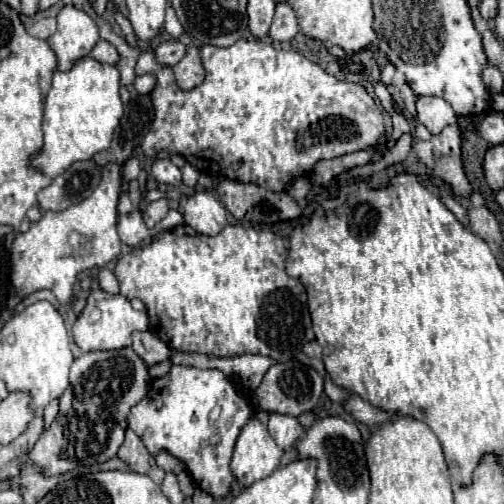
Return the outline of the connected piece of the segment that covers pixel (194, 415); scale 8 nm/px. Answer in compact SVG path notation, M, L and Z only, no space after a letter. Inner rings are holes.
M171 367L165 377L153 379L147 395L131 407L127 421L153 457L161 451L171 453L183 461L193 481L205 493L213 497L227 497L231 493L231 483L235 481L229 461L239 431L249 421L251 413L253 407L249 399L237 391L237 385L233 385L221 371ZM213 407L221 407L217 421L209 419Z

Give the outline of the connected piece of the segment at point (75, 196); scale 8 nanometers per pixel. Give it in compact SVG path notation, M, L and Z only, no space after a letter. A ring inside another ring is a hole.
M95 161L73 163L63 175L55 177L49 187L39 193L43 211L63 211L87 199L101 181L101 167Z

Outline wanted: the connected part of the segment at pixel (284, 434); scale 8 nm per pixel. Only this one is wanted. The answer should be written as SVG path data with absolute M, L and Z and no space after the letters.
M279 413L269 415L269 431L281 449L293 447L293 443L305 433L297 417L279 415Z

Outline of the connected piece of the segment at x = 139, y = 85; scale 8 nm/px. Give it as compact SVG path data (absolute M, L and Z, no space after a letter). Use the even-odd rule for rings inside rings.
M141 75L135 79L133 87L137 89L137 93L149 93L155 87L155 79L153 79L153 75Z

